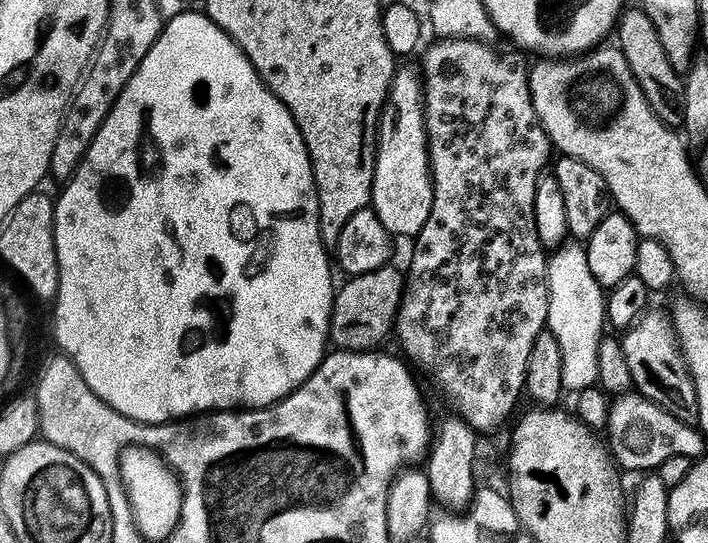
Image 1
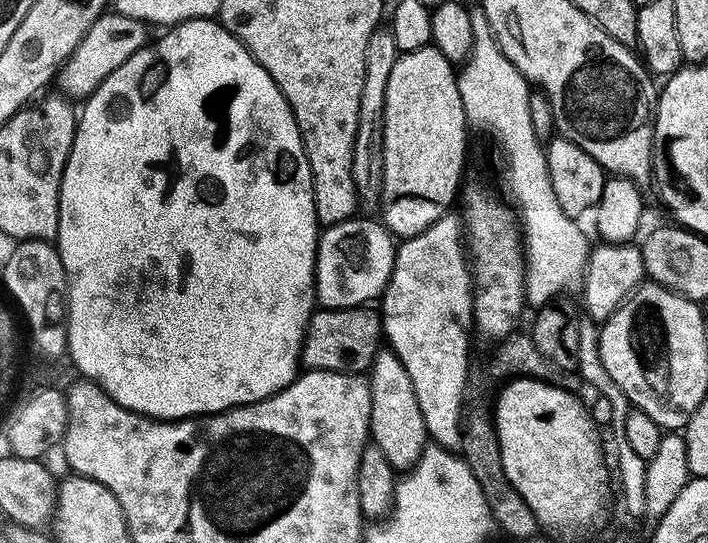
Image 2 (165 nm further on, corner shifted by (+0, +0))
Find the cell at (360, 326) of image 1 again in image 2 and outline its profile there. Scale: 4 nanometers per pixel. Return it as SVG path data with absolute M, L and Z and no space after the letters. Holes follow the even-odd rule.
M368 306L358 308L324 308L313 311L304 334L300 358L305 369L314 372L369 371L377 352L382 348L382 316Z

